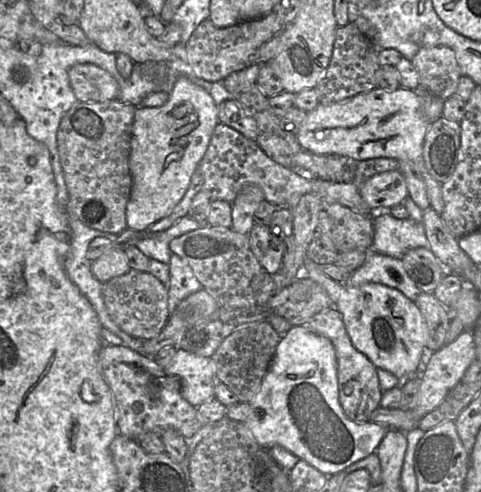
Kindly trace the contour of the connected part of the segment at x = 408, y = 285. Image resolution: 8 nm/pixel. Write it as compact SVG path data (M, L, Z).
M366 249L364 263L352 271L347 284L360 286L366 283L380 283L395 288L407 298L416 301L421 293L414 281L407 274L401 259Z

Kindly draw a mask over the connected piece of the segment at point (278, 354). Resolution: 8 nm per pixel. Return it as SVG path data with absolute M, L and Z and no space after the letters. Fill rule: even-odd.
M306 325L291 326L289 331L281 336L260 389L249 404L252 413L244 423L259 446L266 449L275 445L282 446L326 476L344 471L351 464L376 452L385 434L391 429L372 421L357 423L346 416L339 401L334 346L328 338L313 332Z

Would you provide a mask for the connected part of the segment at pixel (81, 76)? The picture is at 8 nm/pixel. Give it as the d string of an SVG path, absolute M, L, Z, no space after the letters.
M76 64L68 70L71 88L78 101L103 102L115 100L119 85L106 70L91 64Z

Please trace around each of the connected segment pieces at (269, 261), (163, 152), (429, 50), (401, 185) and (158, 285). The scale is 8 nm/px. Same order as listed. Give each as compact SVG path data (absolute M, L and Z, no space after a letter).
M254 224L247 235L259 263L270 275L274 275L280 269L284 256L282 241L272 234L268 226L261 224Z
M178 76L168 95L164 105L138 106L134 115L129 159L132 189L126 220L127 227L135 231L146 231L180 202L219 122L214 99L188 76Z
M423 47L409 61L419 74L422 91L443 100L456 93L461 73L455 52L451 48Z
M397 170L373 175L359 186L359 192L366 204L372 208L391 208L403 203L408 196L404 176Z
M130 269L124 275L113 278L104 283L103 299L111 319L127 334L143 340L155 338L161 333L169 319L168 299L169 292L165 284L149 272Z

